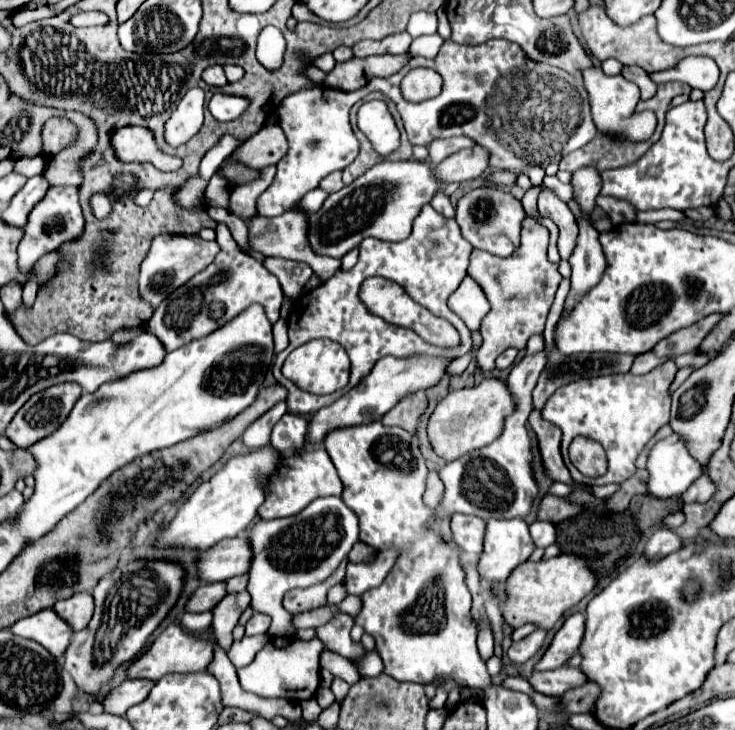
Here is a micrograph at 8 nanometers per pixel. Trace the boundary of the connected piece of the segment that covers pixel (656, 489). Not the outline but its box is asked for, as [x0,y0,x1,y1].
[648,435,704,499]

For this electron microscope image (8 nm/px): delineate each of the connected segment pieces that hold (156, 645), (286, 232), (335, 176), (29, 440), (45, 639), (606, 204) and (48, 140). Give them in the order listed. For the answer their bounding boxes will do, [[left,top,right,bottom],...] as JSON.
[[128,625,216,679],[248,209,341,279],[320,171,344,193],[6,383,82,447],[12,609,74,657],[596,195,636,225],[42,117,78,157]]

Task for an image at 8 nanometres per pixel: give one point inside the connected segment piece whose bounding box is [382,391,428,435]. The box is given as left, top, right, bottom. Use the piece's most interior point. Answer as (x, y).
(407, 414)

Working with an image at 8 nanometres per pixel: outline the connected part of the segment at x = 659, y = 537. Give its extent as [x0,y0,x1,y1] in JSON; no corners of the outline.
[644,527,682,559]

